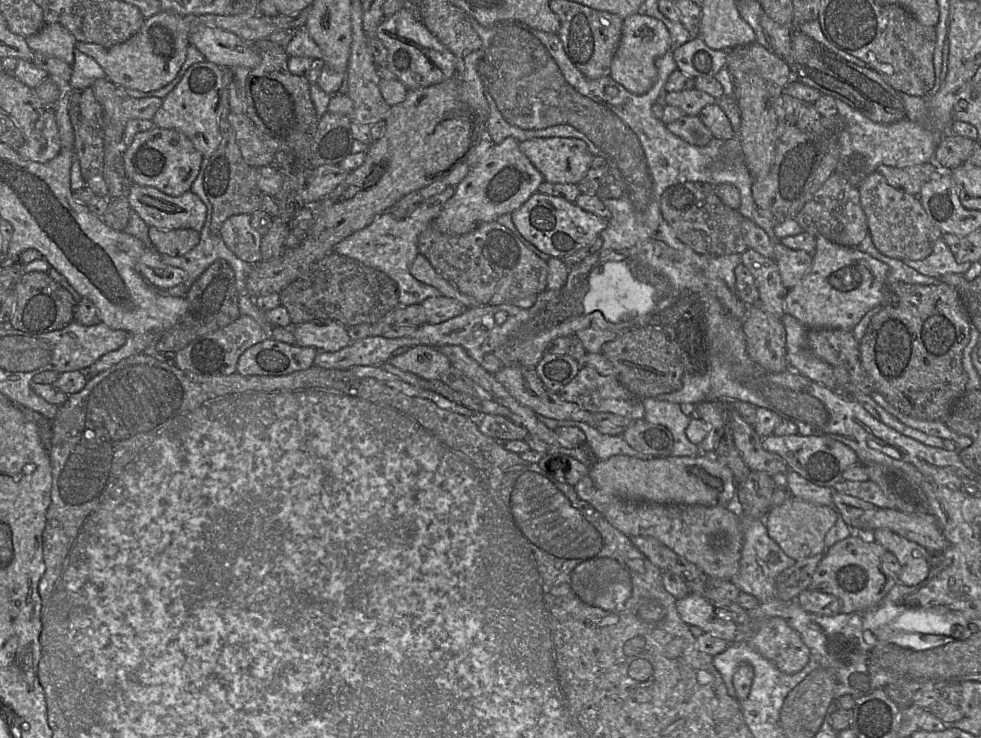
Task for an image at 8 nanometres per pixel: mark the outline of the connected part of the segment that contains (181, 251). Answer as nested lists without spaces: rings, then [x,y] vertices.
[[[149,227],[149,239],[160,254],[183,256],[200,242],[200,232],[194,229],[163,230]]]

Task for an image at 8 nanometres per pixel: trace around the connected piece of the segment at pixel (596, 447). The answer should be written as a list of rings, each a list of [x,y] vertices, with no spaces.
[[[539,417],[548,428],[554,431],[560,427],[577,427],[582,430],[587,437],[586,444],[592,449],[596,460],[606,460],[615,455],[626,455],[638,459],[665,458],[638,452],[625,441],[623,435],[603,434],[596,427],[585,422]]]

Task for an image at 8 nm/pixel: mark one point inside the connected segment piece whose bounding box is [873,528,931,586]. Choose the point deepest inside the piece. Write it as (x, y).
(912, 557)

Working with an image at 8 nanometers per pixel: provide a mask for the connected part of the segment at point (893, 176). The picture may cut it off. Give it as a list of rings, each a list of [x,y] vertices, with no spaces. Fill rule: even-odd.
[[[934,162],[905,168],[880,165],[876,172],[881,174],[893,188],[919,197],[922,185],[941,171]]]

